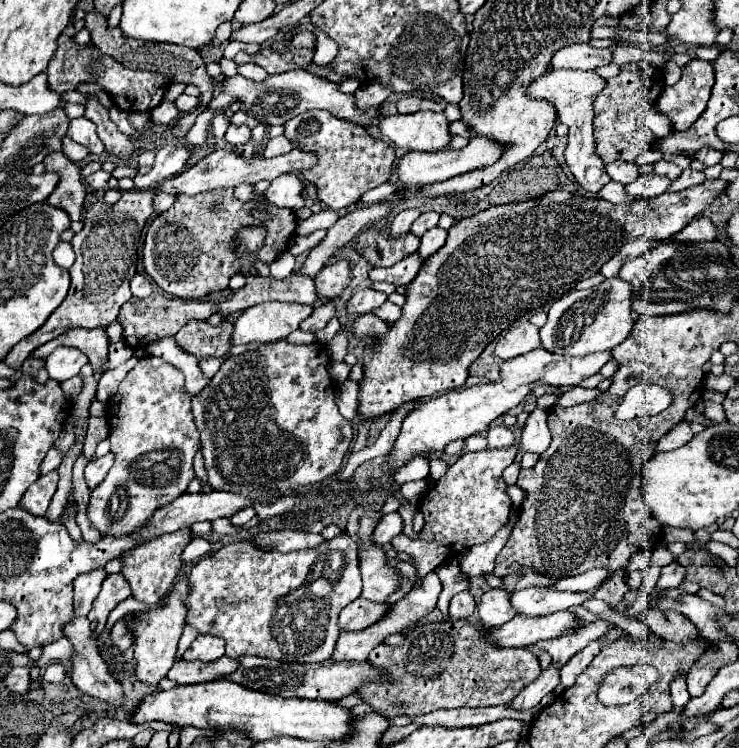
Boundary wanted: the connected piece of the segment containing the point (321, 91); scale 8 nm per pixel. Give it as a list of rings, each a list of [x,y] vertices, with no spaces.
[[[295,69],[295,71],[287,71],[287,73],[279,73],[279,75],[269,75],[263,83],[255,83],[249,81],[241,75],[235,75],[227,81],[221,83],[221,89],[225,93],[235,95],[241,103],[245,103],[245,109],[249,115],[257,117],[259,121],[267,123],[267,125],[283,125],[285,121],[307,113],[311,109],[325,109],[329,113],[333,113],[339,119],[345,119],[349,123],[355,123],[363,129],[371,127],[373,121],[381,115],[379,107],[369,107],[369,109],[359,109],[355,105],[355,95],[347,95],[339,91],[337,83],[325,81],[305,69]]]

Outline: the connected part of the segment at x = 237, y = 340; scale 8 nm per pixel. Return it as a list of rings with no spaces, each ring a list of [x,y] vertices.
[[[269,301],[249,311],[243,311],[235,319],[231,345],[243,345],[251,341],[273,343],[285,339],[291,331],[299,329],[301,321],[311,315],[311,305]]]

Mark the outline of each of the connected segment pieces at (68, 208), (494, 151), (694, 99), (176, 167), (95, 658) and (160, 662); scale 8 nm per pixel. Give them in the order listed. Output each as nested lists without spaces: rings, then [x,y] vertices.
[[[63,153],[61,155],[49,155],[45,159],[45,169],[51,171],[61,171],[61,183],[49,195],[47,203],[53,207],[63,209],[71,221],[79,221],[81,215],[85,213],[85,185],[81,183],[81,167],[73,161],[69,161]]]
[[[473,137],[469,141],[469,145],[465,145],[463,149],[445,149],[443,153],[427,153],[427,151],[413,151],[407,153],[399,165],[397,165],[397,175],[399,175],[399,183],[401,187],[417,187],[417,185],[431,185],[437,181],[445,181],[451,179],[453,175],[463,175],[475,169],[483,169],[489,167],[493,163],[497,163],[501,159],[501,155],[505,153],[505,145],[489,139],[489,137]]]
[[[693,59],[683,67],[679,83],[665,87],[657,101],[657,109],[673,119],[675,131],[685,131],[705,111],[713,83],[711,63]]]
[[[169,141],[165,143],[157,157],[155,157],[155,163],[153,163],[153,169],[145,175],[135,175],[135,187],[137,189],[153,189],[157,183],[161,183],[163,179],[169,179],[169,177],[175,177],[183,171],[185,163],[191,159],[193,155],[193,149],[187,147],[185,143],[181,141]]]
[[[75,617],[75,619],[71,619],[71,621],[65,623],[65,627],[63,627],[63,635],[65,635],[65,637],[69,639],[69,643],[73,645],[69,675],[71,675],[73,683],[77,685],[77,689],[83,691],[83,693],[89,695],[89,697],[95,697],[95,699],[99,699],[99,701],[111,703],[113,707],[121,707],[121,705],[123,705],[123,687],[121,687],[121,683],[117,683],[117,681],[111,677],[105,661],[101,659],[99,649],[97,649],[97,639],[93,637],[89,619],[87,619],[87,617]]]
[[[179,575],[173,591],[165,597],[167,605],[163,609],[157,611],[149,611],[143,613],[139,619],[131,619],[129,627],[135,633],[135,659],[137,659],[137,669],[135,669],[135,677],[143,683],[143,685],[157,685],[161,679],[165,679],[167,671],[173,667],[175,663],[175,653],[177,653],[177,643],[181,637],[181,631],[185,627],[185,597],[189,595],[189,587],[187,587],[187,577]]]

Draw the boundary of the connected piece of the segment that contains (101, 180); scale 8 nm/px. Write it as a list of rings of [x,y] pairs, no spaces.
[[[101,169],[87,177],[86,181],[89,186],[93,188],[93,190],[98,191],[104,190],[104,188],[107,187],[107,182],[109,179],[110,177],[106,177],[106,172]]]

